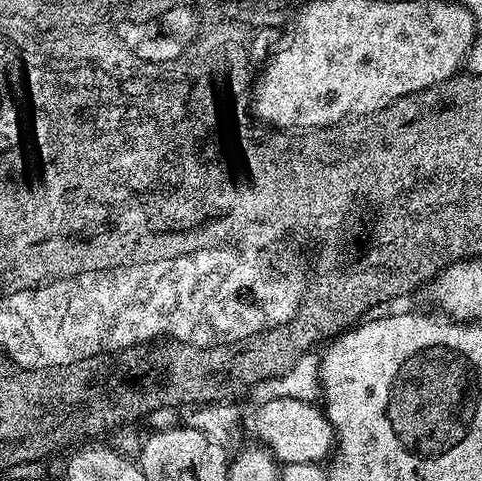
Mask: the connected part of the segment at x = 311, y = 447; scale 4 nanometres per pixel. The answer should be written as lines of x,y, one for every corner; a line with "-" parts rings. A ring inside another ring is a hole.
275,399
269,400
268,403
258,404
254,409
255,434
259,437
256,439
266,446
280,463
322,463
332,453
335,430
329,424
326,413
314,401

